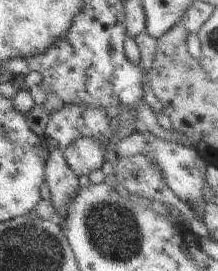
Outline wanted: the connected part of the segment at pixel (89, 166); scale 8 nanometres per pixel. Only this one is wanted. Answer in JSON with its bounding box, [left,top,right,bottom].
[64,138,108,176]

